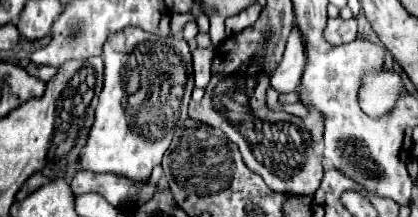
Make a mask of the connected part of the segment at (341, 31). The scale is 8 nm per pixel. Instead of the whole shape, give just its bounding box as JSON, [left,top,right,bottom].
[323,18,357,46]

